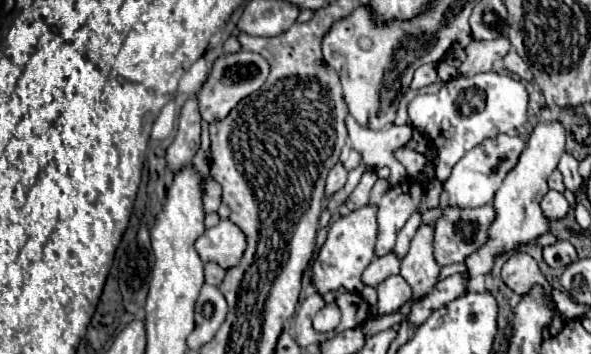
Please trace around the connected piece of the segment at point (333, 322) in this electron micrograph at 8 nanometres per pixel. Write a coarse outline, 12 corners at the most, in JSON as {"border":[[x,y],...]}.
{"border":[[327,304],[313,318],[317,332],[337,328],[341,314],[335,304]]}

